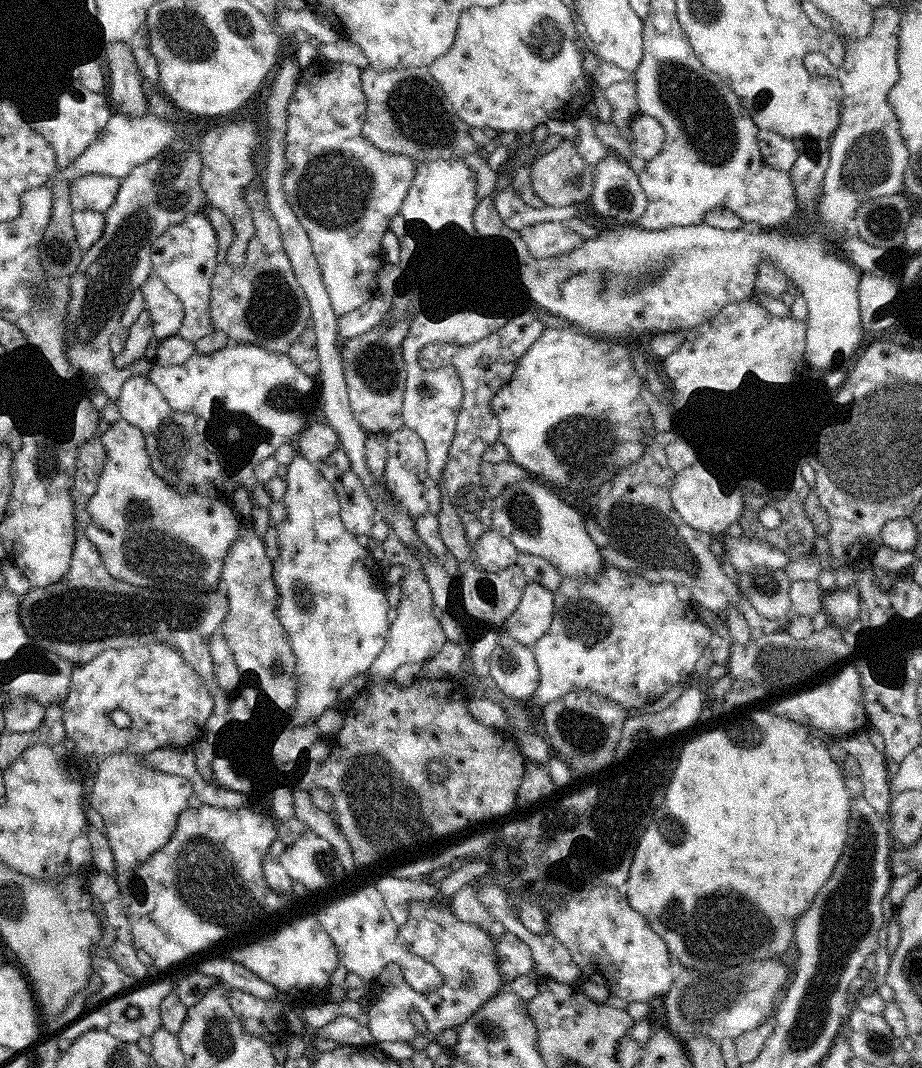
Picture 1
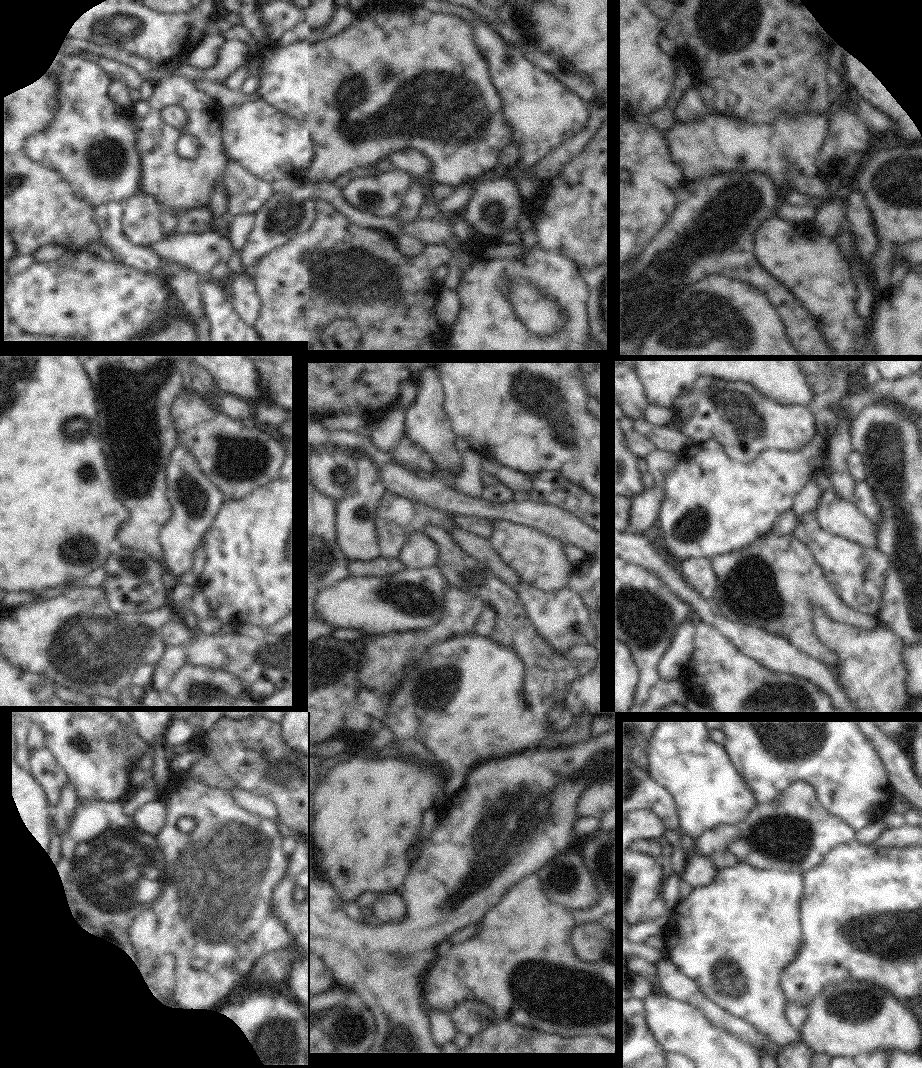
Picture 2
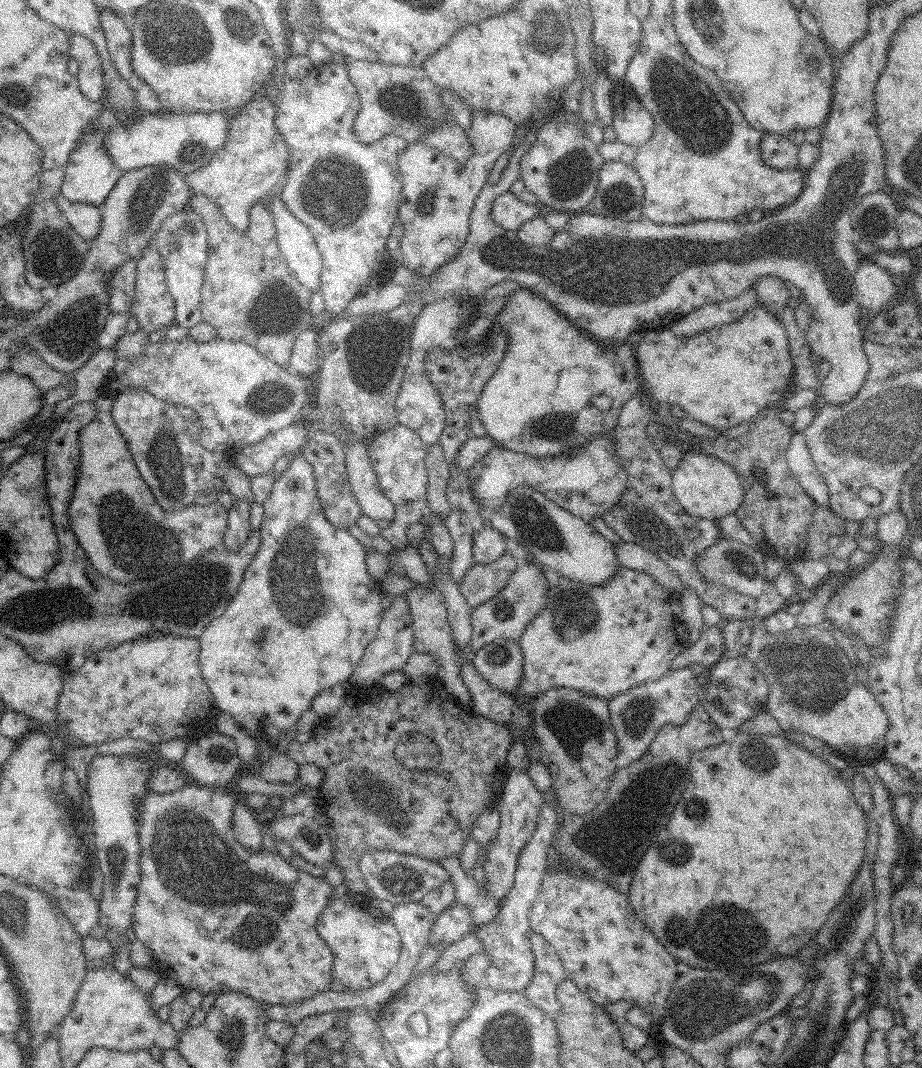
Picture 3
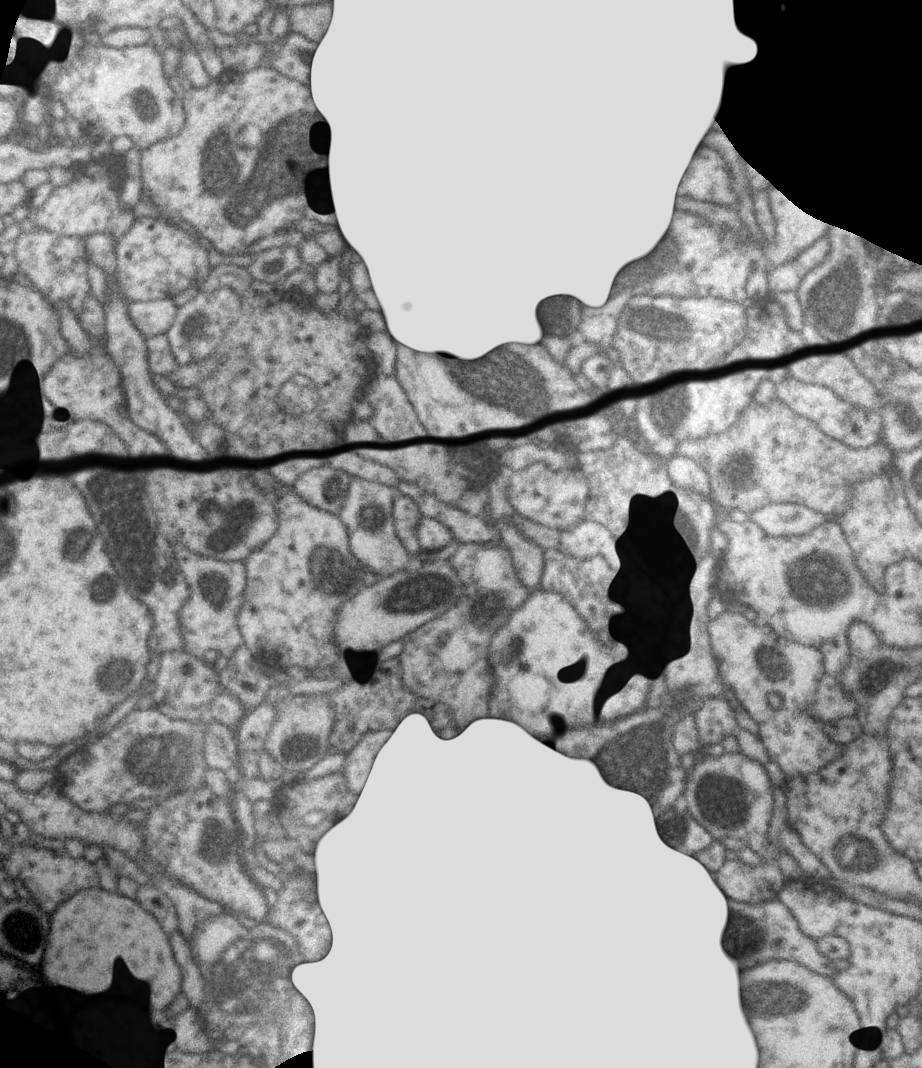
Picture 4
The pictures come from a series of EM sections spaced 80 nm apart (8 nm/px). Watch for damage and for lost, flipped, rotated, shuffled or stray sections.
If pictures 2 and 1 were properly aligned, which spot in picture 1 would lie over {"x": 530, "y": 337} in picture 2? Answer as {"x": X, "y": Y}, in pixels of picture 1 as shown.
{"x": 285, "y": 640}

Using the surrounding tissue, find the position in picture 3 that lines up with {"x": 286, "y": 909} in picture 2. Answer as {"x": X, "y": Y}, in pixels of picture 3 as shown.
{"x": 849, "y": 366}

